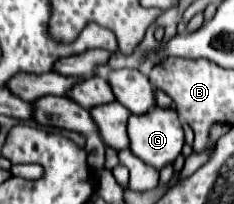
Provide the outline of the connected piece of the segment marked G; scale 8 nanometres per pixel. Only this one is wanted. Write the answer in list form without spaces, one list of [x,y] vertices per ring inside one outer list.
[[[153,105],[153,109],[149,109],[149,113],[145,115],[131,115],[127,123],[127,135],[131,151],[147,165],[157,169],[163,169],[167,163],[173,163],[183,147],[183,127],[173,107],[163,109],[159,105]]]

